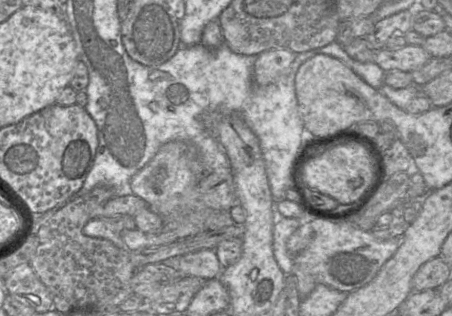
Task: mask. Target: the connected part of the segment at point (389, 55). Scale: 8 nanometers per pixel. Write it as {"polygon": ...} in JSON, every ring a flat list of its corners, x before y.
{"polygon":[[406,45,395,50,385,48,378,50,374,63,385,72,392,70,412,72,422,67,430,59,430,54,422,46]]}

